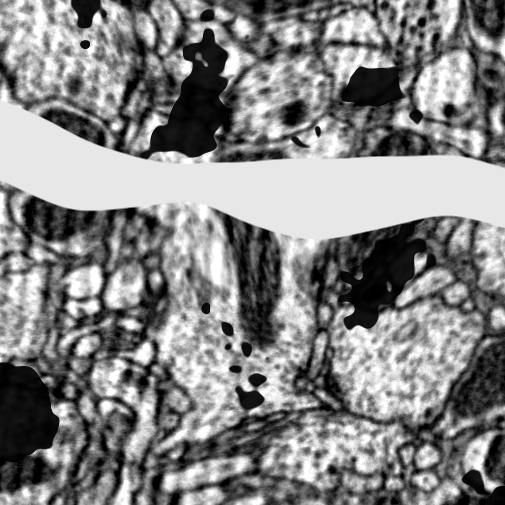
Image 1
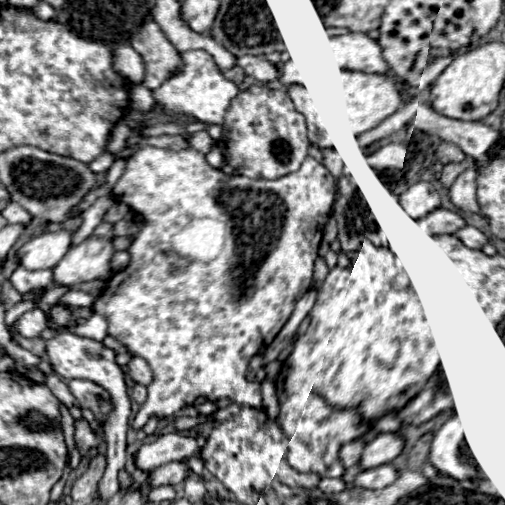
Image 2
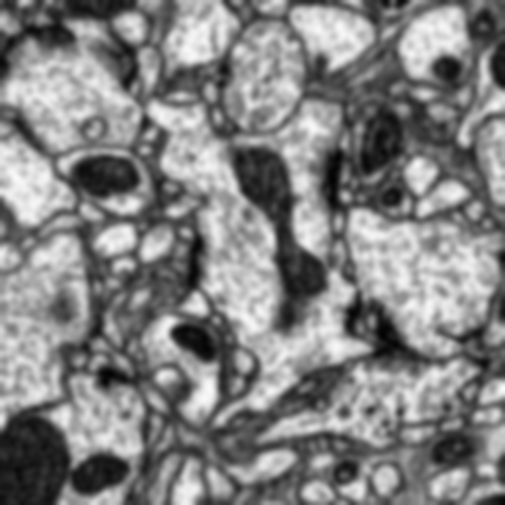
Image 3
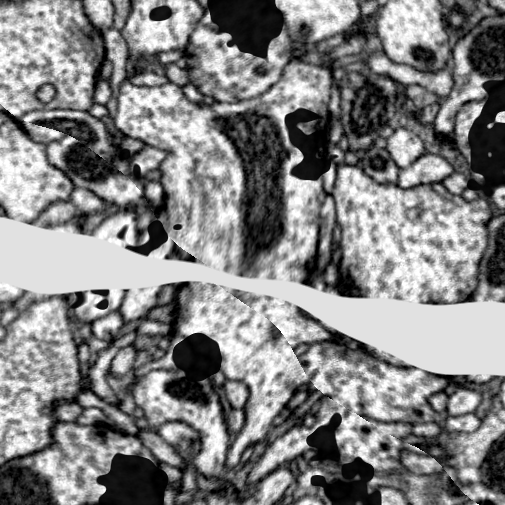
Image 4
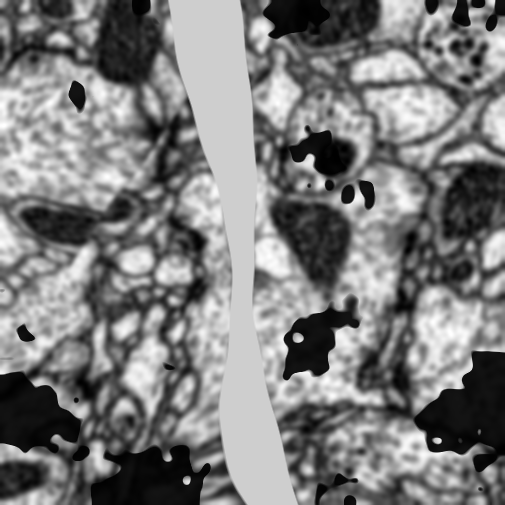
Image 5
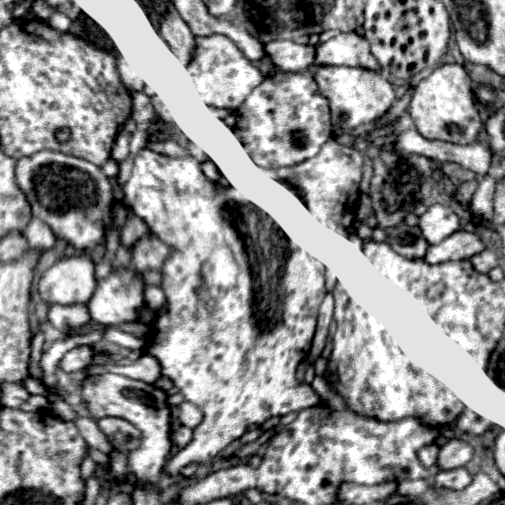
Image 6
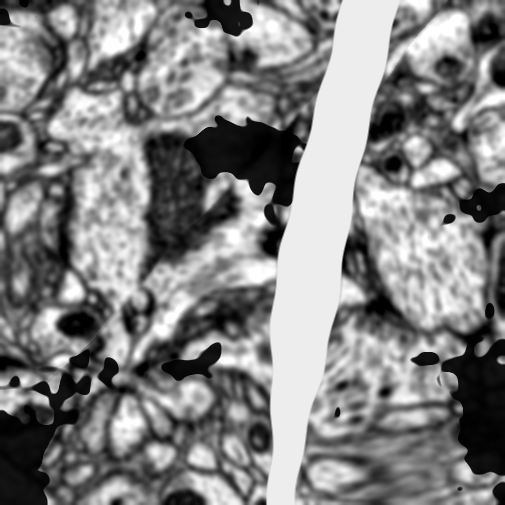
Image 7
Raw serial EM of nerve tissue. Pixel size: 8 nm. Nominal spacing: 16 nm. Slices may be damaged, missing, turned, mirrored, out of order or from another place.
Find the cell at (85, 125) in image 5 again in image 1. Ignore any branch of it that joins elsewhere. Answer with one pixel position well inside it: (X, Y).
(55, 20)

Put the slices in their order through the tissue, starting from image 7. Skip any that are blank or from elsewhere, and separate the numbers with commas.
7, 3, 4, 6, 1, 2, 5

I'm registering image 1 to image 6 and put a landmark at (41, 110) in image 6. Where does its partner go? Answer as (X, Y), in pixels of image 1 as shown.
(57, 53)

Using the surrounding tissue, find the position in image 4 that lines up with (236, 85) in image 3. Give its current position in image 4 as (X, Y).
(204, 67)

